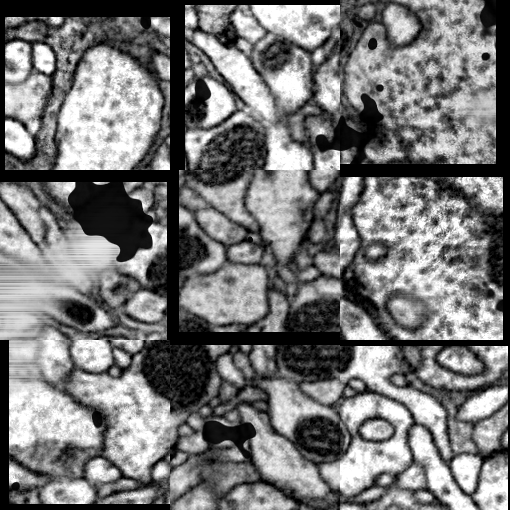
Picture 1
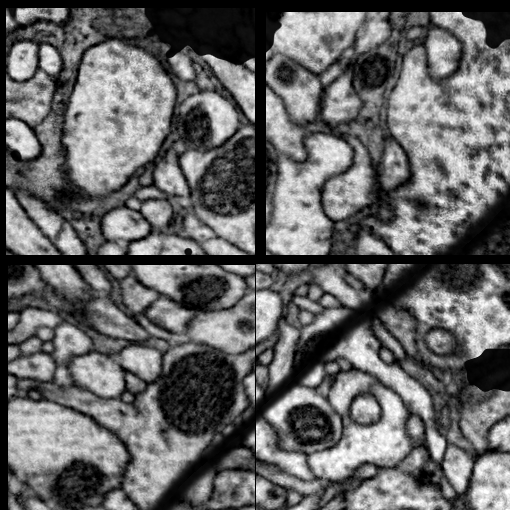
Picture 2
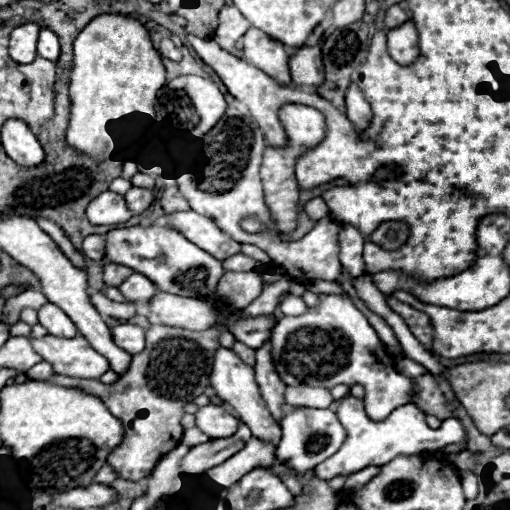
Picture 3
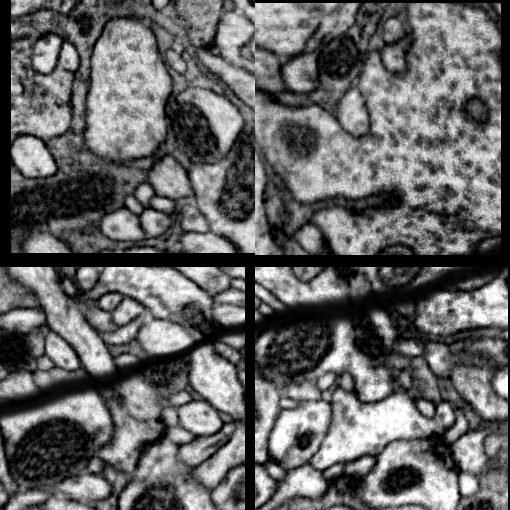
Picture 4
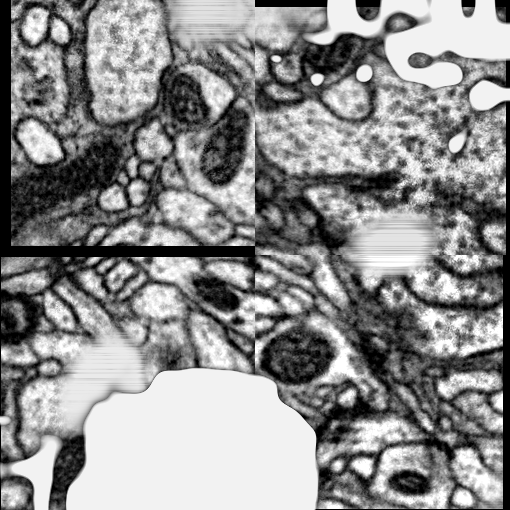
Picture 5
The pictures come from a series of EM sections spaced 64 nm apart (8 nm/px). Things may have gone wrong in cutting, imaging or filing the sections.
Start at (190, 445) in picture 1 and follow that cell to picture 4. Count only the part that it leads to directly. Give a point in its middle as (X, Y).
(178, 436)

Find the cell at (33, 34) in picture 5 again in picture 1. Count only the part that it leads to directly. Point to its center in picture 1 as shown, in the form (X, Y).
(16, 57)

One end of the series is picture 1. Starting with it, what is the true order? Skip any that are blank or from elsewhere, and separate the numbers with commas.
1, 2, 3, 4, 5

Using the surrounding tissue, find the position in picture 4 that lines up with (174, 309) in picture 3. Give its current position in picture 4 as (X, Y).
(167, 335)

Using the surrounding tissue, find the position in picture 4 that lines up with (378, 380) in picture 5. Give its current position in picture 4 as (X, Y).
(372, 366)

